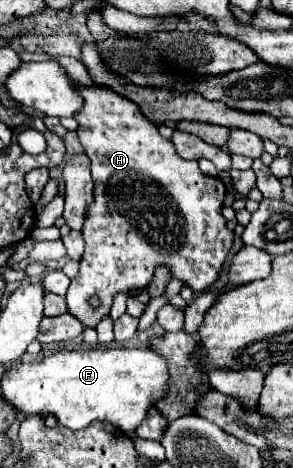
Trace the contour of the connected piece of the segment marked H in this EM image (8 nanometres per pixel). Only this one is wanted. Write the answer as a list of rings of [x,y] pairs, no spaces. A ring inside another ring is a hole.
[[[75,85],[83,97],[83,107],[75,115],[79,127],[77,137],[91,159],[91,175],[95,181],[95,203],[85,219],[83,239],[85,253],[81,257],[79,275],[71,279],[67,289],[67,307],[85,327],[95,327],[111,309],[115,293],[127,293],[131,287],[147,287],[151,283],[157,265],[167,265],[173,277],[185,281],[193,291],[201,293],[215,283],[219,269],[233,245],[233,231],[227,231],[221,215],[227,187],[219,177],[203,175],[197,161],[185,161],[175,153],[169,139],[161,137],[157,127],[145,119],[145,115],[129,99],[113,93],[113,89],[99,85]],[[91,297],[99,297],[99,305],[93,307]]]

